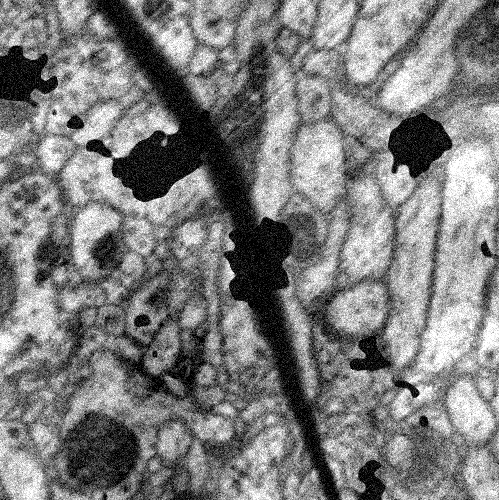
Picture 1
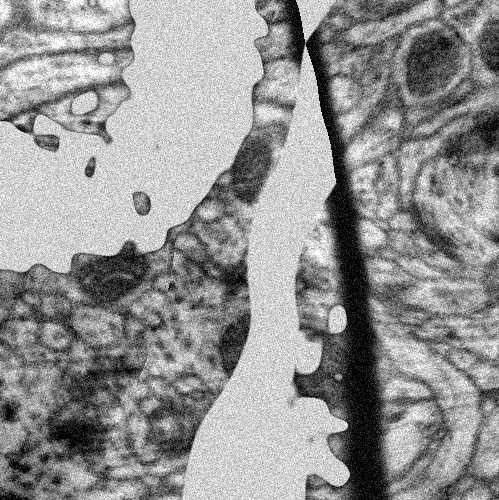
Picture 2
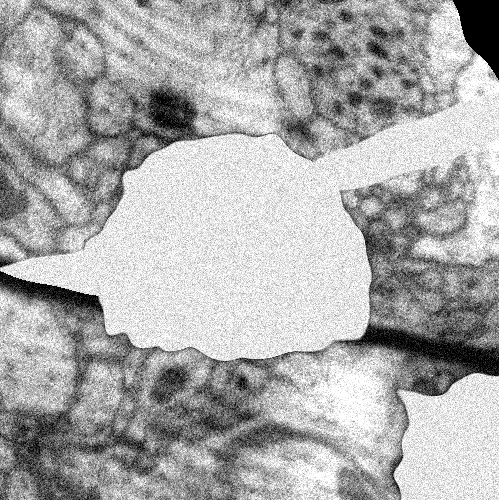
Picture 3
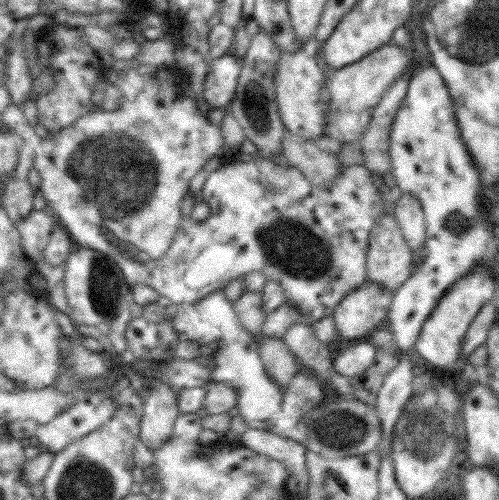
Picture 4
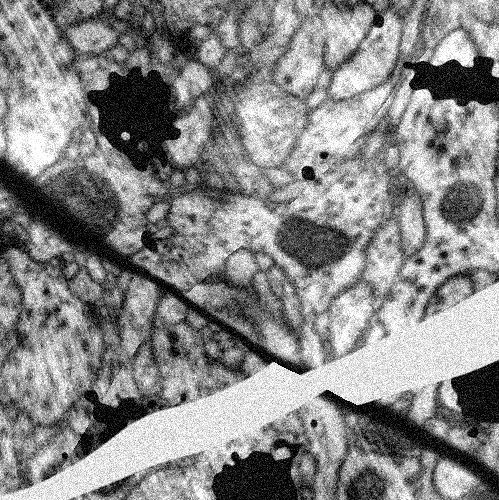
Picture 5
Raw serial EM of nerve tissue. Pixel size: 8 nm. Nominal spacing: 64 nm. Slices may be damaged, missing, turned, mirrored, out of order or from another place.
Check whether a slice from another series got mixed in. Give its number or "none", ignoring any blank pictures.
3

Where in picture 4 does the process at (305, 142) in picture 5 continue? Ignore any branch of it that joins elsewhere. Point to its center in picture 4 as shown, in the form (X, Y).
(352, 93)

